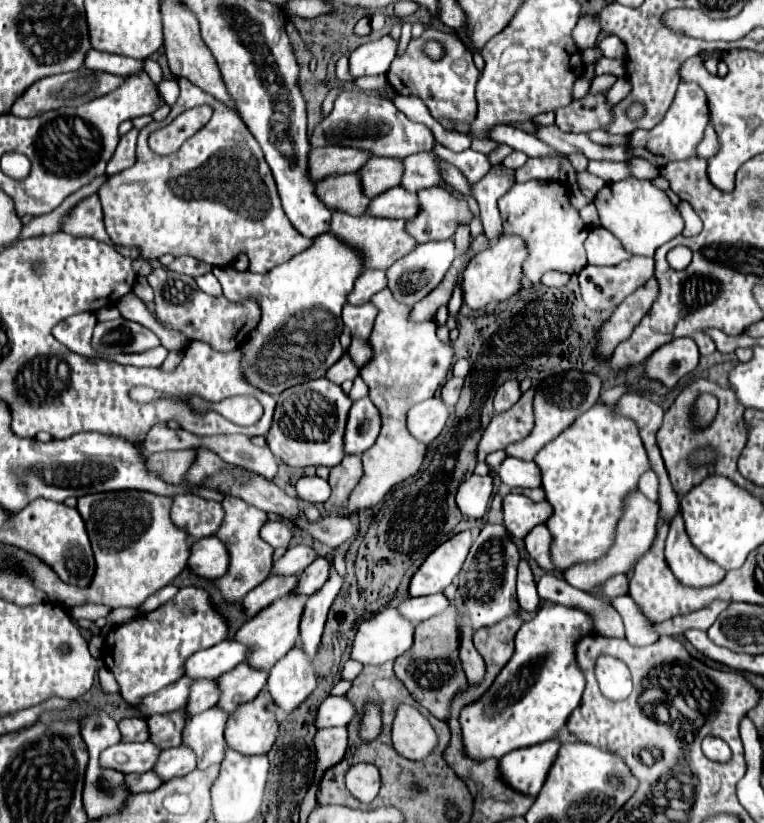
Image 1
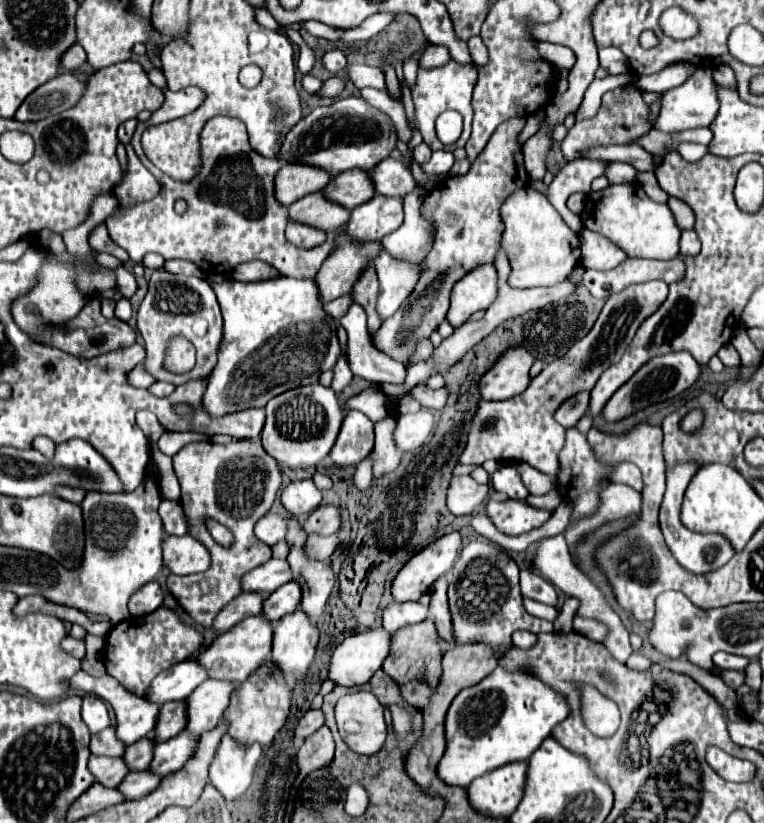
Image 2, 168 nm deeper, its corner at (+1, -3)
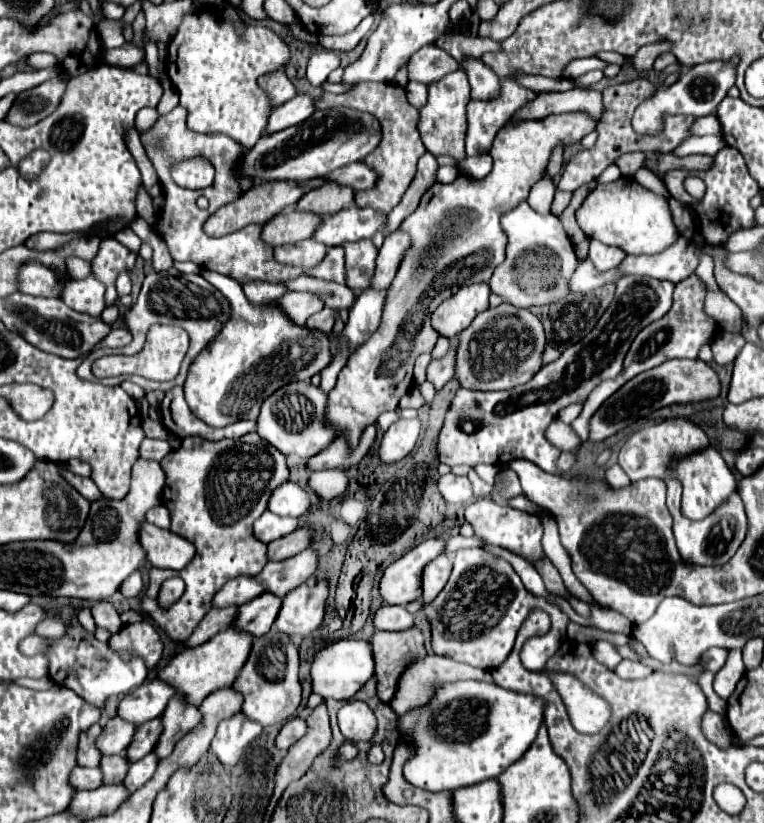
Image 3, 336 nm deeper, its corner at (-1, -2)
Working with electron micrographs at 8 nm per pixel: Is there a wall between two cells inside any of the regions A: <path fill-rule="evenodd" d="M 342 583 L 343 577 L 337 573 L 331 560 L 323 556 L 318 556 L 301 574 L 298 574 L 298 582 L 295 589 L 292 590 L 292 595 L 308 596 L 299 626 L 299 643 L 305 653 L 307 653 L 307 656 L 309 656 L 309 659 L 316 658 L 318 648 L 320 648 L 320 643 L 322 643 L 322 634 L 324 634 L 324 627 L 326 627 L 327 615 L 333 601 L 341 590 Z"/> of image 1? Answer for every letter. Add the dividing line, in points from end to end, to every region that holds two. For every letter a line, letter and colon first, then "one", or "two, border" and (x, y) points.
A: two, border (332, 565), (321, 587), (308, 596)

